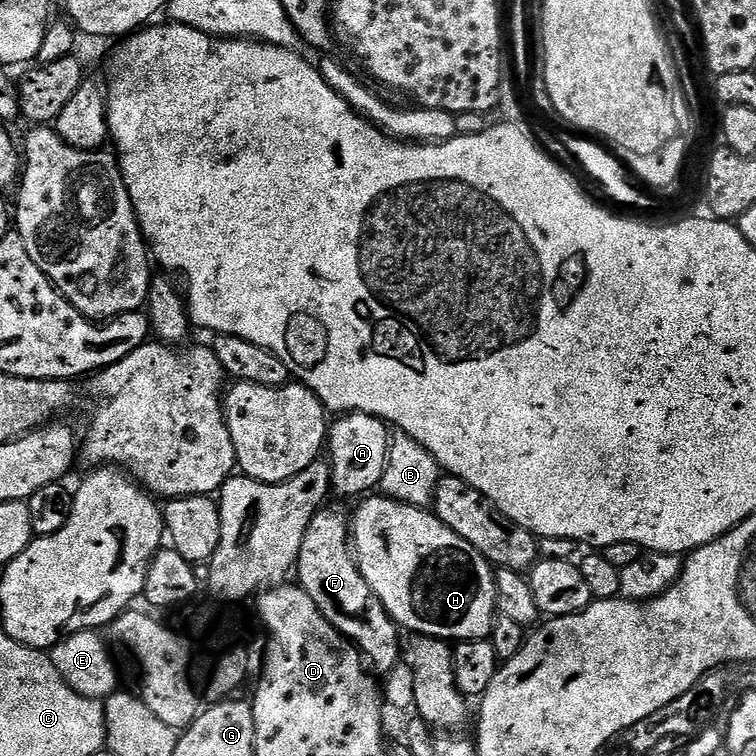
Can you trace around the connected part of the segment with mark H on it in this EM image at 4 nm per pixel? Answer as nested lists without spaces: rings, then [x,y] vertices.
[[[383,494],[369,495],[359,504],[360,509],[350,516],[350,543],[356,565],[396,625],[408,634],[432,636],[445,642],[480,642],[493,633],[498,620],[496,573],[486,557],[478,554],[470,542],[458,538],[428,508],[403,504]]]

